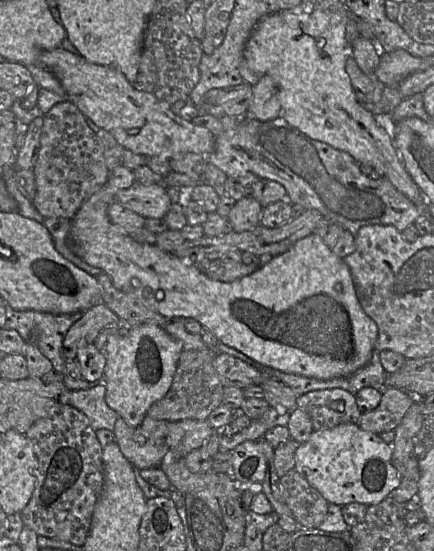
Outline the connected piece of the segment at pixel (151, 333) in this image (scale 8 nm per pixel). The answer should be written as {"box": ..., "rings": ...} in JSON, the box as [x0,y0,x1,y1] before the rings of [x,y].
{"box":[103,324,183,426],"rings":[[[154,324],[132,327],[127,334],[110,335],[104,351],[106,363],[103,373],[107,405],[129,426],[139,426],[150,406],[170,389],[183,350],[179,340]]]}

